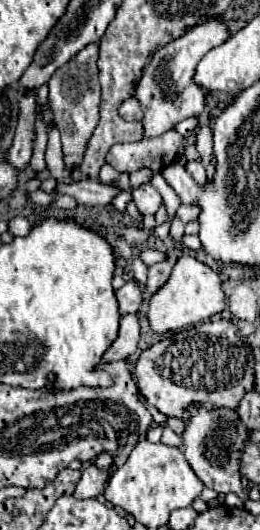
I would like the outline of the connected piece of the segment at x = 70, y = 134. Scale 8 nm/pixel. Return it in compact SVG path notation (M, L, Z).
M88 44L74 60L68 60L54 76L50 78L50 108L54 112L54 122L60 130L62 136L62 146L64 146L64 162L66 166L80 166L82 156L86 150L86 144L100 120L100 80L98 80L98 44Z

